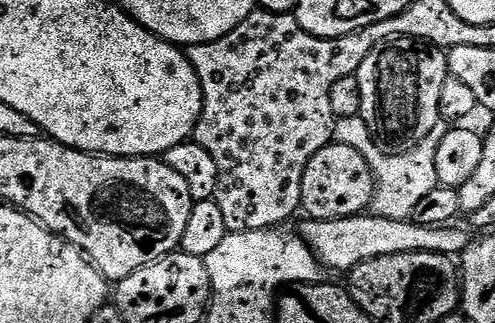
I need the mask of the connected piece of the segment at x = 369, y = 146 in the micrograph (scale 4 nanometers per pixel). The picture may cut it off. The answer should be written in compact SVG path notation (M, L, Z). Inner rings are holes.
M359 115L337 120L332 127L332 139L342 146L350 146L358 150L358 154L366 158L376 179L376 193L372 196L371 211L382 218L411 220L415 217L418 202L422 202L422 198L426 198L426 194L430 194L430 190L434 190L440 184L436 159L438 146L442 146L442 138L446 138L448 130L447 123L438 123L434 126L434 130L430 130L430 134L426 134L426 138L422 138L422 142L418 142L418 146L414 146L408 152L389 154L377 144L372 131Z

